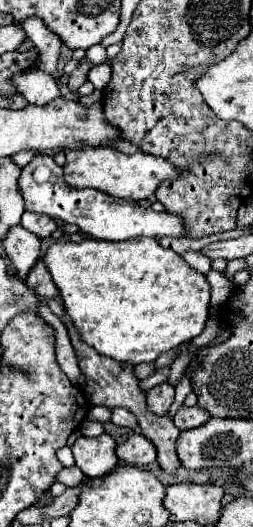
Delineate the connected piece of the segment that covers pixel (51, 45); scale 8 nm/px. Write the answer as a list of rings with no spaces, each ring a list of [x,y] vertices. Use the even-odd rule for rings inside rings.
[[[29,17],[29,19],[23,19],[23,21],[17,21],[17,25],[25,31],[27,39],[31,39],[33,45],[41,53],[37,67],[59,81],[61,75],[57,71],[57,59],[59,59],[59,49],[63,45],[61,39],[39,17]]]

